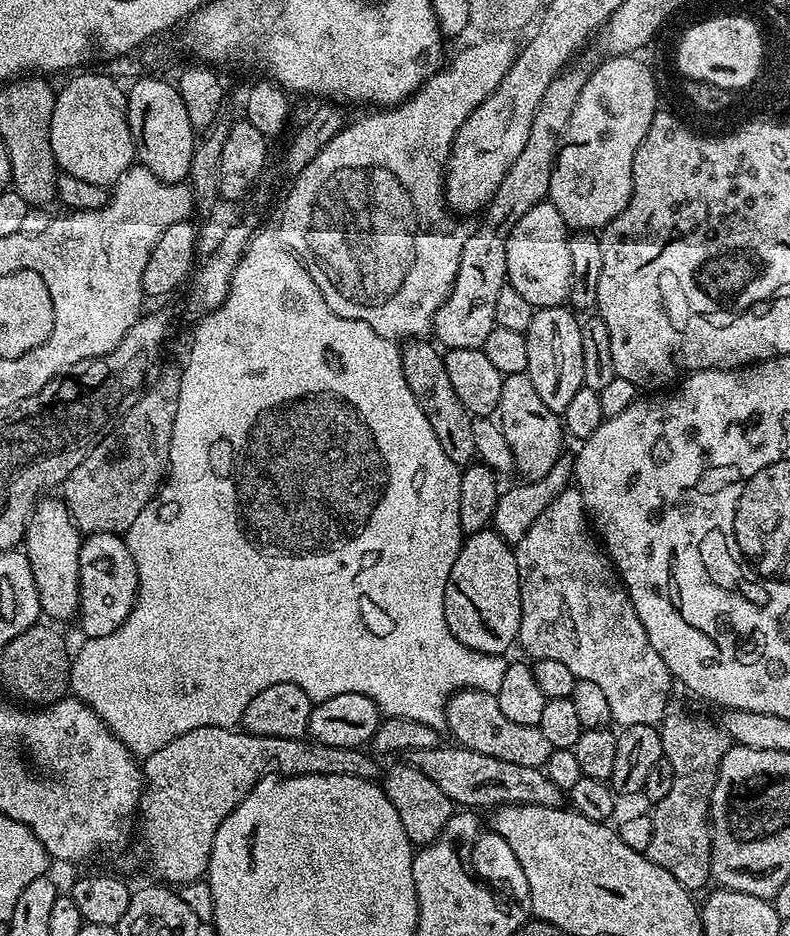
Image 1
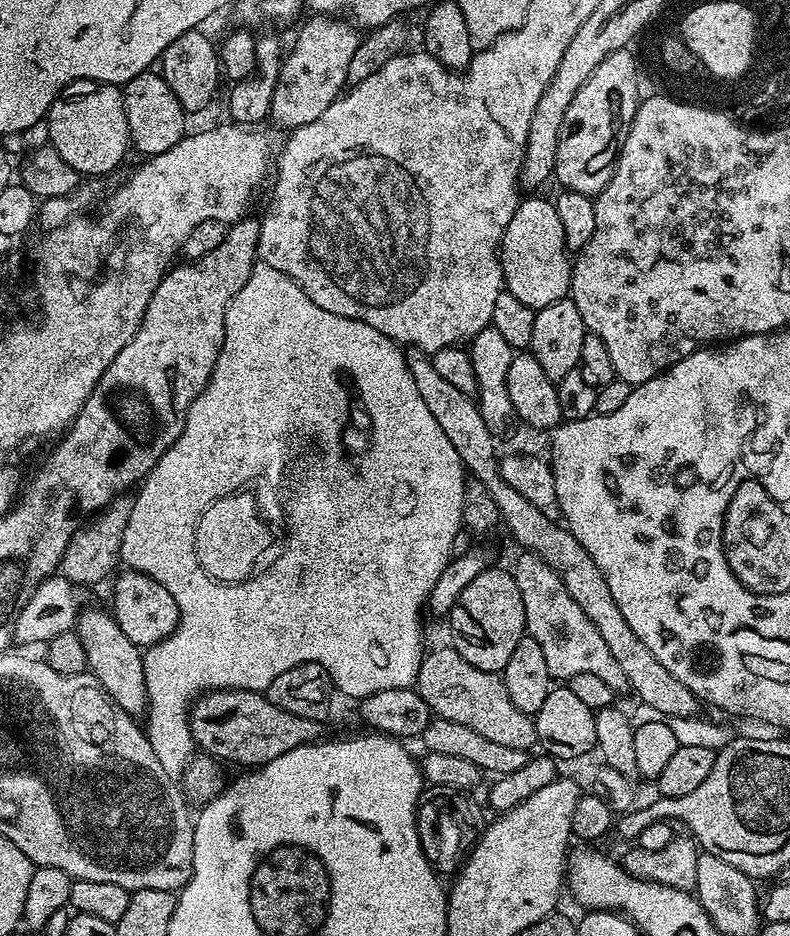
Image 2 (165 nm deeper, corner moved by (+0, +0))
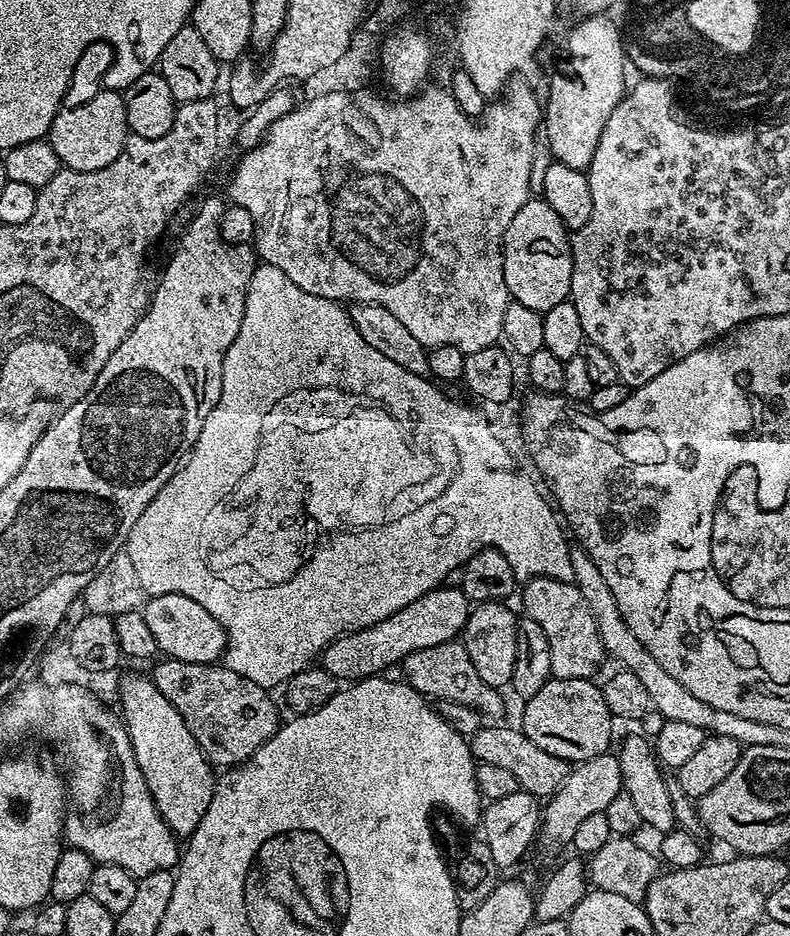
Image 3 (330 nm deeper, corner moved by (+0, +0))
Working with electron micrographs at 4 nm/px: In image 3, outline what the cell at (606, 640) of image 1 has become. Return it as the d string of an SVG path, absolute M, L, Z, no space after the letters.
M533 576L523 588L527 619L538 622L542 634L546 634L546 642L550 642L553 677L557 680L595 677L595 672L606 661L606 653L598 634L598 622L594 622L594 614L590 614L590 606L586 606L586 598L582 598L575 583L554 580L549 576Z

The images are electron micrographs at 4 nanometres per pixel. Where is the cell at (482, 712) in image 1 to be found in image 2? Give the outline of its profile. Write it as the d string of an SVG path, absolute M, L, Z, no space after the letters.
M451 646L425 651L414 687L439 719L470 726L470 730L482 734L482 738L510 746L510 750L528 752L537 747L536 721L510 702L503 675L470 666L470 662Z

